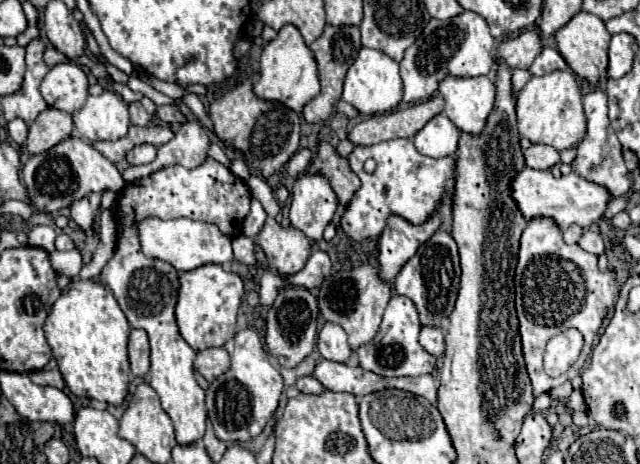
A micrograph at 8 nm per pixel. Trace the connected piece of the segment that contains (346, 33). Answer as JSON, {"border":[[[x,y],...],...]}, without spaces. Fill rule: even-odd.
{"border":[[[326,26],[324,34],[312,42],[310,50],[312,50],[316,64],[318,64],[318,78],[320,78],[322,92],[312,102],[308,102],[302,110],[302,116],[308,124],[318,124],[318,122],[324,122],[332,116],[332,110],[342,96],[342,84],[344,84],[346,72],[352,66],[352,62],[356,60],[360,48],[362,48],[360,46],[360,30],[352,28],[352,26]]]}

